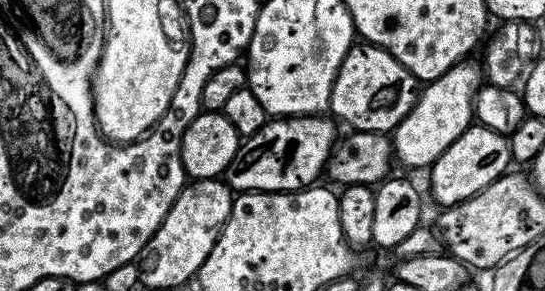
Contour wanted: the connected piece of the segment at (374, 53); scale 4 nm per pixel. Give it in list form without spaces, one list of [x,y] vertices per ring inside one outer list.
[[[354,43],[347,51],[334,77],[328,112],[338,122],[341,120],[353,125],[349,127],[354,130],[389,135],[415,107],[418,96],[417,77],[411,75],[411,71],[407,71],[407,67],[399,63],[399,59],[395,59],[387,50],[378,45]]]

